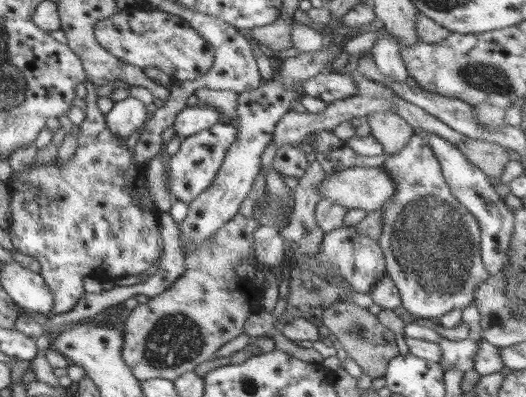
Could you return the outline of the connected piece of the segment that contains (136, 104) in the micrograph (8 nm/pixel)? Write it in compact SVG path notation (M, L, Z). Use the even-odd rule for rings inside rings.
M132 96L113 103L113 107L105 115L107 129L115 138L126 140L134 132L140 132L149 119L147 108L141 100Z

